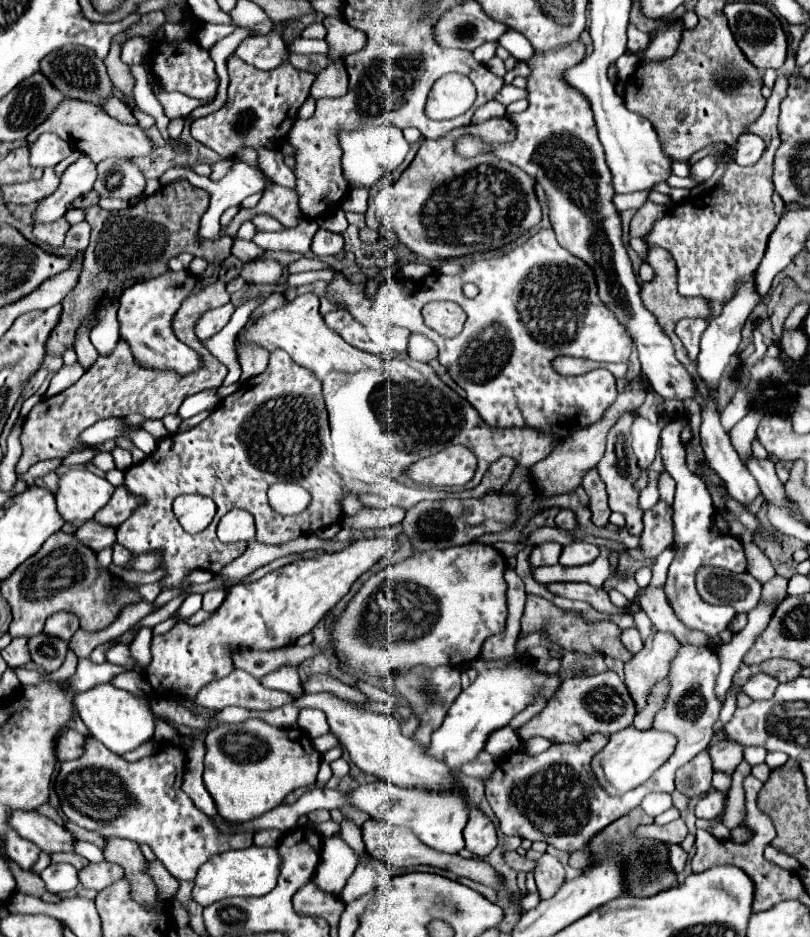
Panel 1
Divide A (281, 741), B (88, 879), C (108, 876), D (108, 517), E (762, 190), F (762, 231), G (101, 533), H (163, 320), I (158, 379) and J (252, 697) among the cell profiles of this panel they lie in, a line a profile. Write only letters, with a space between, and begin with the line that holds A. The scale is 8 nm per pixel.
A
B C
D
E F
G
H
I
J

